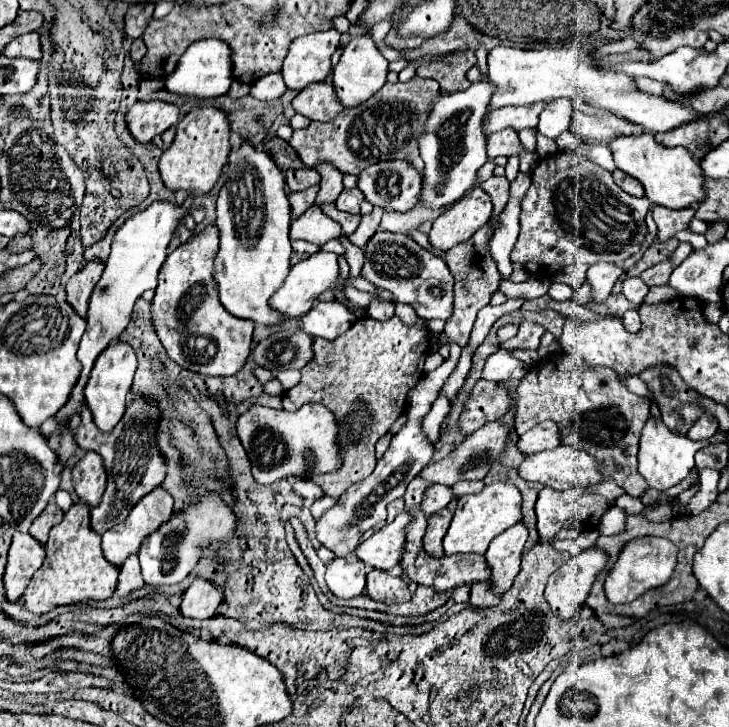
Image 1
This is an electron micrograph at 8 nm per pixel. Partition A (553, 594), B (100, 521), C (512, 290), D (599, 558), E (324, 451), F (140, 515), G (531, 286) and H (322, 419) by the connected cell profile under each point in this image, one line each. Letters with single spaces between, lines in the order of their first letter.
A D
B
C G
E H
F

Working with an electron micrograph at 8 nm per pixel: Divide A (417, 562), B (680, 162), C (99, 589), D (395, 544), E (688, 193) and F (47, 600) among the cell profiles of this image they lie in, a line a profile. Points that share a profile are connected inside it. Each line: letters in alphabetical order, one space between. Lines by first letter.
A
B E
C F
D

